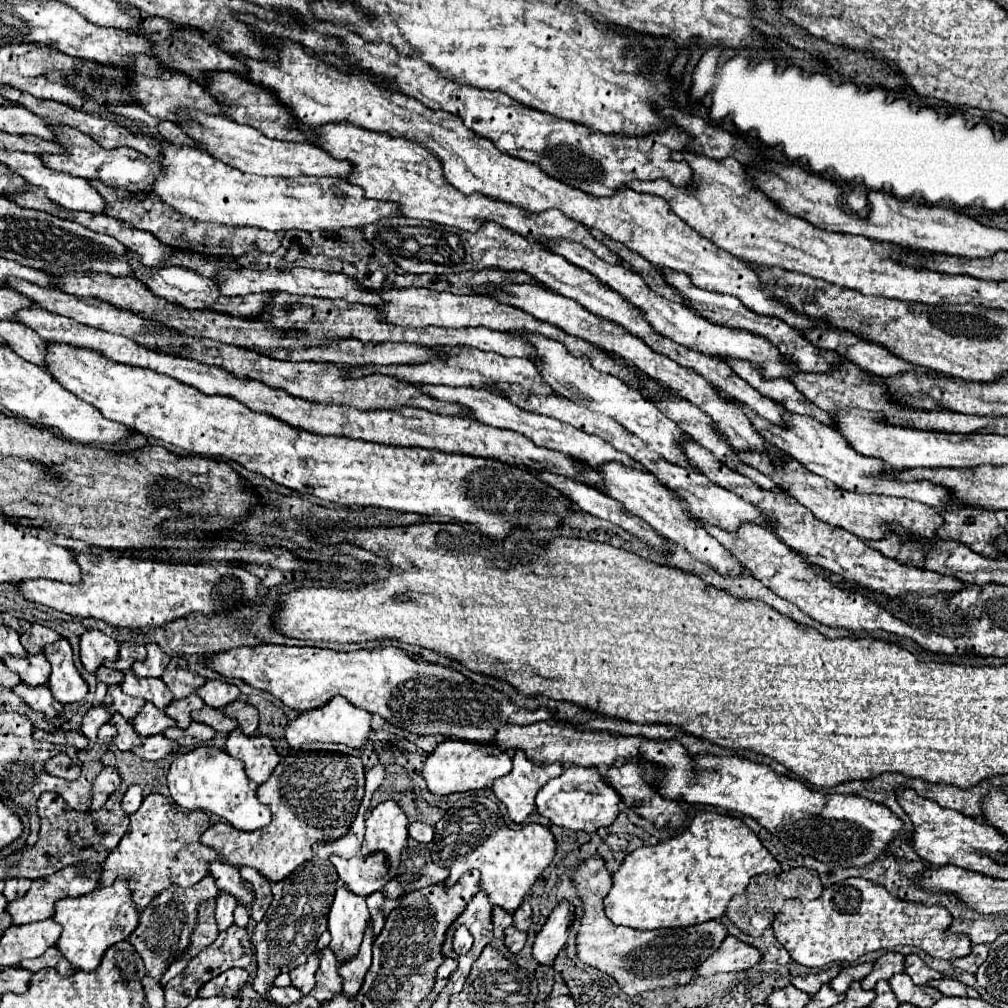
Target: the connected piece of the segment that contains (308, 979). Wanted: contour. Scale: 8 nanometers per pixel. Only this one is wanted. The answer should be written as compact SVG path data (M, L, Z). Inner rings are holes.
M310 955L304 965L300 965L298 969L292 969L292 973L290 973L292 985L298 987L302 993L308 993L314 987L314 973L316 973L316 969L318 969L318 957Z

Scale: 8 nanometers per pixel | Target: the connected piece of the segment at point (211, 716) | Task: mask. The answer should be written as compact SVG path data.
M204 705L204 709L200 709L200 711L194 711L192 719L206 723L206 725L210 725L216 731L222 731L222 733L230 733L234 727L238 727L234 719L230 719L222 713L222 709L214 709L214 707L208 707L208 705Z

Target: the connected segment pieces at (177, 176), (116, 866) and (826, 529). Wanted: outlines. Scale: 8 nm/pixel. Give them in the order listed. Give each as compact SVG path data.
M160 145L164 159L162 177L154 185L154 193L162 197L174 211L194 219L222 223L230 227L250 225L268 231L338 231L344 227L366 227L376 221L398 217L400 205L392 201L376 201L364 195L364 189L337 177L260 177L242 173L222 161L216 161L206 151L192 147Z
M150 793L144 797L144 803L164 803L164 821L160 825L160 817L154 825L154 813L148 813L150 809L140 807L134 815L130 815L130 825L122 841L116 849L112 849L102 863L102 875L100 885L110 885L116 877L126 877L128 887L132 891L132 901L138 909L144 909L150 903L150 897L154 893L160 893L162 889L170 887L170 883L176 885L194 885L198 883L206 873L206 863L214 861L218 853L212 847L206 847L200 843L200 835L210 827L210 819L202 811L184 811L178 809L178 805L170 803L166 797L158 793Z
M690 441L690 445L686 445L686 457L690 457L690 463L696 469L700 469L706 477L710 477L710 481L714 481L716 485L724 485L726 489L738 493L740 497L746 497L746 501L758 505L766 513L766 517L770 517L770 521L778 521L776 533L782 537L782 541L786 545L790 545L794 551L804 555L808 563L812 563L816 567L822 567L830 573L836 573L844 581L854 581L854 583L858 583L866 589L872 589L872 591L888 595L888 597L952 595L952 593L960 591L966 585L964 581L958 581L956 577L934 573L934 571L920 569L920 567L914 567L914 565L902 565L896 559L884 557L880 551L868 547L862 539L858 539L856 535L850 535L846 529L842 529L842 527L838 529L834 525L818 521L814 517L814 513L810 513L810 509L806 509L804 505L794 501L794 497L762 489L754 481L750 481L746 475L742 475L734 469L728 469L708 449L698 447L694 441Z

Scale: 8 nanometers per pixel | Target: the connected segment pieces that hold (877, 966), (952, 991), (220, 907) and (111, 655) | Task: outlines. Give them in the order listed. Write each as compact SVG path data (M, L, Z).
M888 951L888 953L884 953L884 955L874 963L872 973L870 973L866 979L862 979L862 989L874 989L876 981L880 981L880 979L888 981L892 975L904 973L904 969L906 969L906 965L904 965L904 955L902 955L902 953L892 953L892 951Z
M940 979L940 981L930 981L930 987L938 989L942 995L956 995L956 997L978 997L978 991L956 981L956 979Z
M222 891L218 895L218 899L216 899L216 921L218 921L220 931L224 931L224 929L228 929L232 925L234 909L236 909L234 895L228 893L228 891Z
M86 629L80 635L80 659L88 673L94 673L106 659L114 661L118 655L118 643L98 629Z

